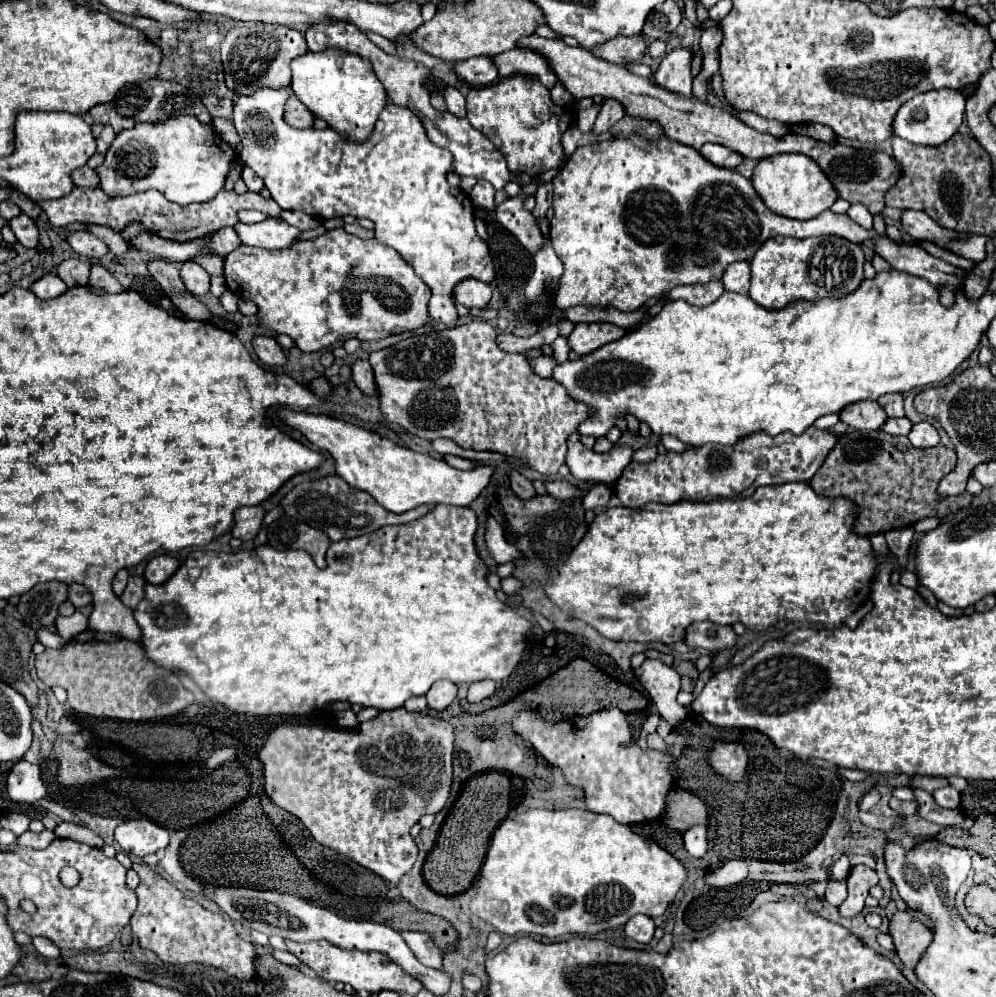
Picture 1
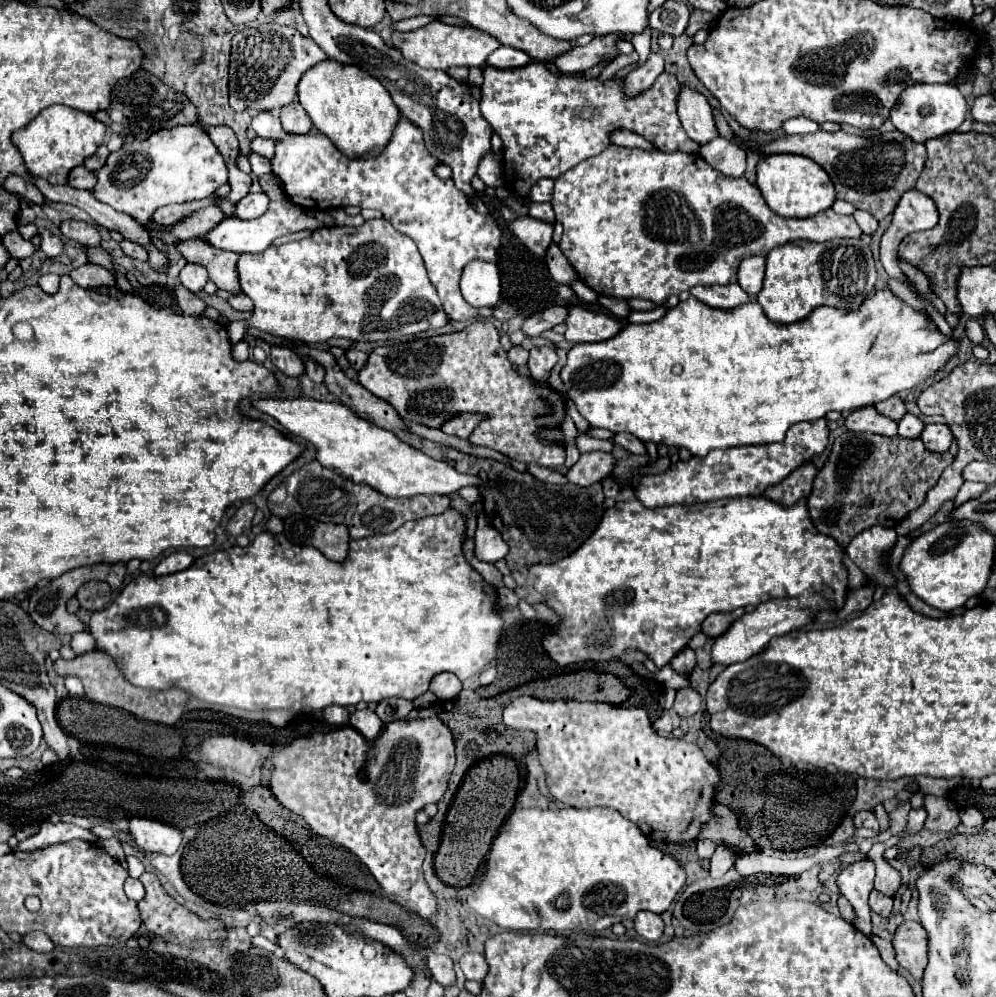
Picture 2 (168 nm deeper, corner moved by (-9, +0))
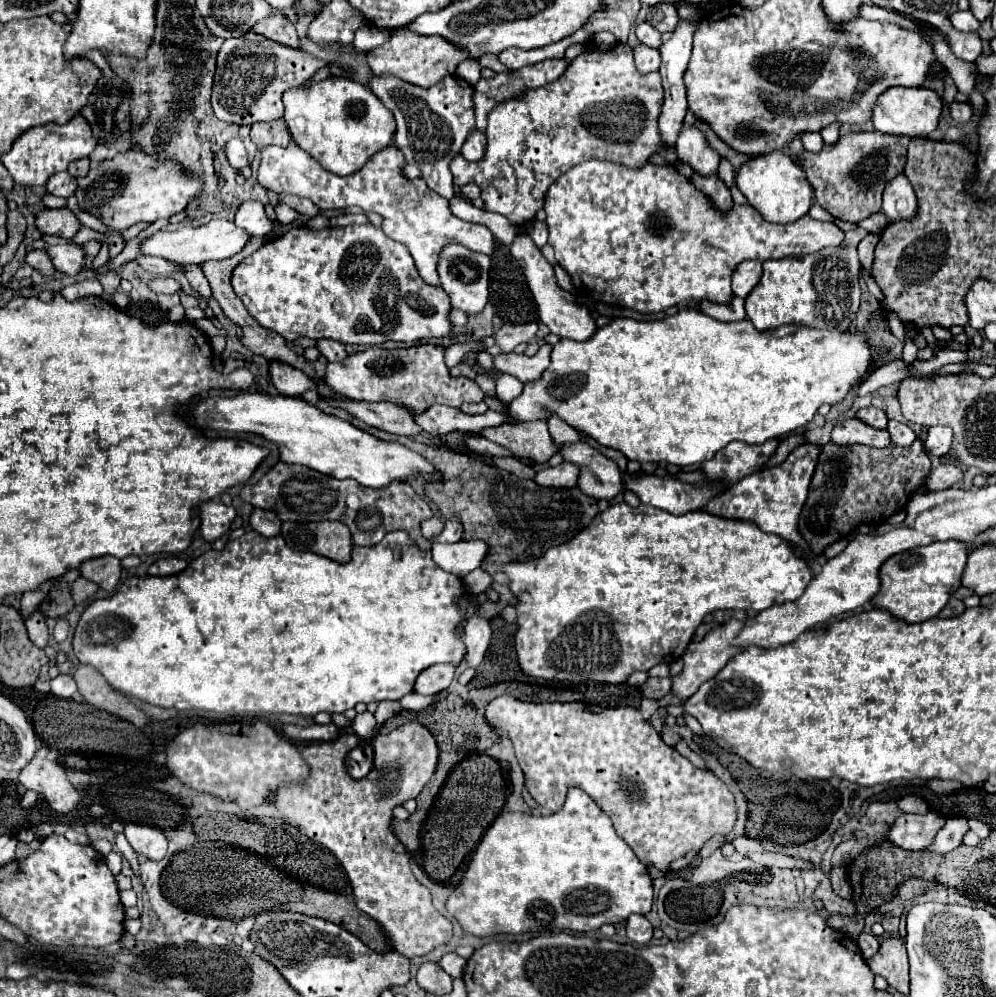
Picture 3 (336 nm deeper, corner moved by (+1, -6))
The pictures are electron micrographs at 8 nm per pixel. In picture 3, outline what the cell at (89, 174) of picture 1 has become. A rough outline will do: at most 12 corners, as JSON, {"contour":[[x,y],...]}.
{"contour":[[67,171],[51,175],[45,187],[51,195],[75,193],[77,181]]}

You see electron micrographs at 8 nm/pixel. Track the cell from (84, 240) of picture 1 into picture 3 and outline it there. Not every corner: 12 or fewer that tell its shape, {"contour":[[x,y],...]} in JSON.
{"contour":[[67,209],[35,217],[41,233],[71,239],[81,223]]}

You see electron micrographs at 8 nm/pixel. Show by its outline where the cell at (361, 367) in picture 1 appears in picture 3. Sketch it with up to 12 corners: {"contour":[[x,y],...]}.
{"contour":[[319,339],[317,349],[327,361],[343,361],[347,349],[333,339]]}

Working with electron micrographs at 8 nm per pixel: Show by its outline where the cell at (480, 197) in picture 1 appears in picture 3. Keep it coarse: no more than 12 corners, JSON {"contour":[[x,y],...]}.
{"contour":[[473,131],[461,155],[479,161],[485,153],[485,133]]}

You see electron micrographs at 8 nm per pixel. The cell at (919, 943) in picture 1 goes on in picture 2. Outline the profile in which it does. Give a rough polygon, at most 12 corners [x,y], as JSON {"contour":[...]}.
{"contour":[[903,921],[893,947],[899,965],[921,981],[927,967],[927,933]]}

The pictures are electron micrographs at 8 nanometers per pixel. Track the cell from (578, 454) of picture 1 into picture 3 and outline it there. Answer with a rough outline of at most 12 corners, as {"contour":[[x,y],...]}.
{"contour":[[573,463],[539,469],[533,477],[543,487],[575,487]]}

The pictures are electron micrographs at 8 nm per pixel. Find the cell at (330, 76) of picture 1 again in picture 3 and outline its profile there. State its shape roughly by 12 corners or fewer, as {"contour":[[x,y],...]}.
{"contour":[[327,77],[283,95],[295,143],[337,175],[395,135],[369,87]]}

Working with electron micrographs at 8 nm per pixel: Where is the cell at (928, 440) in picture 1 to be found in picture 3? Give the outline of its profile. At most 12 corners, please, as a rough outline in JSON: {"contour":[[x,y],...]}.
{"contour":[[943,425],[929,429],[925,447],[931,455],[949,453],[953,431]]}

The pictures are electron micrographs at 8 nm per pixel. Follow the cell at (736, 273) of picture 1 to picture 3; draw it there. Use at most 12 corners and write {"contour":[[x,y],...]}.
{"contour":[[749,259],[733,273],[733,293],[745,299],[759,283],[763,263]]}

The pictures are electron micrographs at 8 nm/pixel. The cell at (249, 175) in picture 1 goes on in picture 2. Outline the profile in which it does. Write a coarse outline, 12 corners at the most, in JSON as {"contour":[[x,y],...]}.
{"contour":[[249,155],[255,177],[271,173],[267,157]]}

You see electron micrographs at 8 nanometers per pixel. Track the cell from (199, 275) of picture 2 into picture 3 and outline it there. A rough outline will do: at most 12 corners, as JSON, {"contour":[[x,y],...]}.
{"contour":[[153,277],[149,289],[155,293],[177,293],[181,285],[173,277]]}

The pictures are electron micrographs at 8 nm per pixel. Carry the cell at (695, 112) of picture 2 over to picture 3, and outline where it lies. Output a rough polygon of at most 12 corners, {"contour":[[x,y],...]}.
{"contour":[[695,127],[677,137],[677,159],[695,173],[717,175],[719,155]]}

